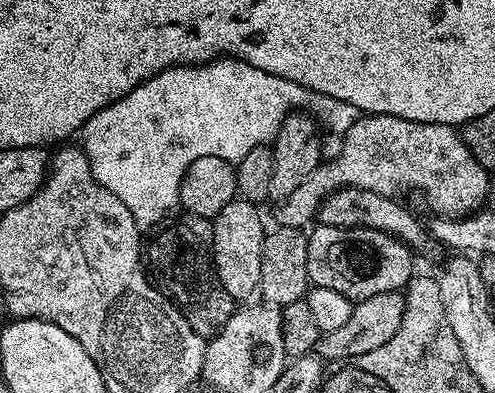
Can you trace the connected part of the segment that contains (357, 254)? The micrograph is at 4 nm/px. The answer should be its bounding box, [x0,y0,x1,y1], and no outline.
[307,224,414,303]

